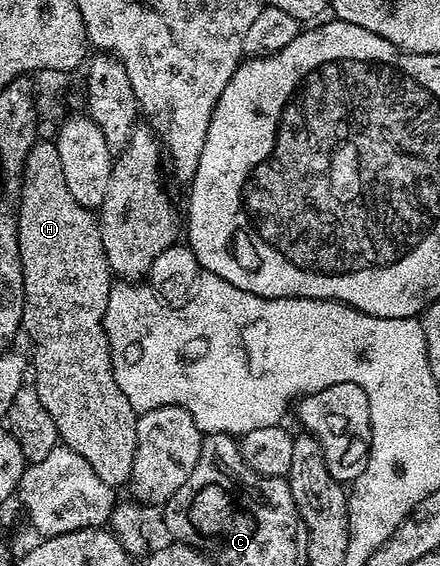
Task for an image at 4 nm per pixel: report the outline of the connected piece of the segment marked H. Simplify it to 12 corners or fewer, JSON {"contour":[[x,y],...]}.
{"contour":[[59,151],[23,163],[32,388],[60,444],[124,486],[139,413],[105,334],[98,218]]}

